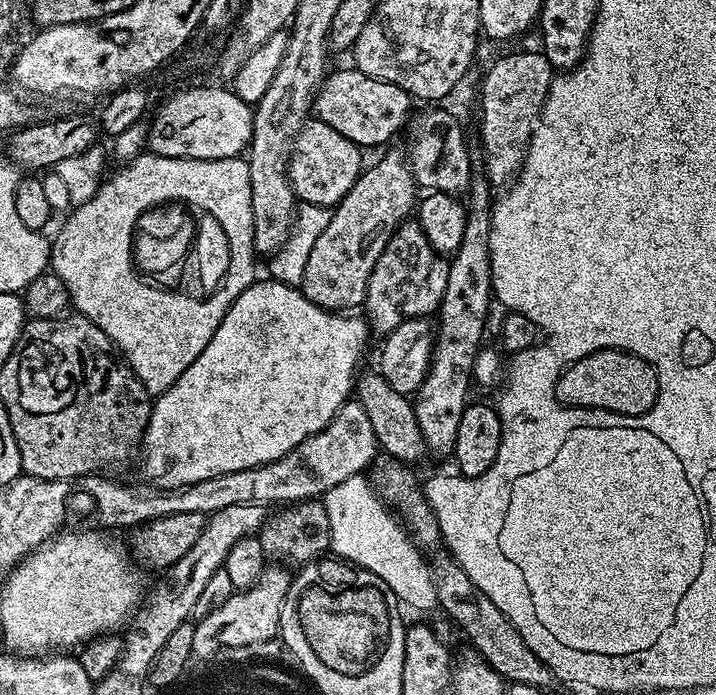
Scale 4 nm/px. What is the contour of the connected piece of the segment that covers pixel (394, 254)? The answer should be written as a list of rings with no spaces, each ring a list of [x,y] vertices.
[[[419,222],[401,224],[390,242],[386,242],[374,274],[370,274],[370,286],[362,305],[369,329],[383,338],[402,322],[431,317],[440,307],[442,294],[446,294],[447,273],[448,260],[433,250]]]

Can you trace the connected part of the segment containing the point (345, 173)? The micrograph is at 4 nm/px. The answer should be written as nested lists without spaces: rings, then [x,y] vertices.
[[[315,118],[309,119],[292,146],[292,157],[288,159],[288,181],[303,203],[331,209],[339,204],[359,178],[362,171],[360,155],[360,145],[350,142],[350,138],[342,138],[334,126]]]

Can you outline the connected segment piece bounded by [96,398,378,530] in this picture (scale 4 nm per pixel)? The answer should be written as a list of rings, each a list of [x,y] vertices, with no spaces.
[[[350,398],[321,432],[308,436],[301,444],[294,446],[290,454],[282,454],[282,458],[250,470],[218,474],[218,478],[205,478],[202,482],[181,488],[153,488],[147,482],[119,484],[116,480],[104,480],[96,488],[96,516],[105,529],[132,530],[170,514],[202,514],[207,518],[218,510],[226,510],[226,506],[284,506],[289,502],[315,500],[334,490],[338,482],[361,475],[377,459],[376,452],[378,456],[374,426],[370,426],[366,410],[362,410],[357,400]]]

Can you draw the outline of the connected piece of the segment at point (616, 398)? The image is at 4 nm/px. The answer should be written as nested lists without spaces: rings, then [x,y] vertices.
[[[598,348],[590,354],[581,356],[578,362],[565,367],[563,374],[556,379],[556,398],[568,410],[595,410],[637,417],[652,409],[659,388],[660,379],[656,367],[646,362],[643,356],[635,356],[619,348]]]

